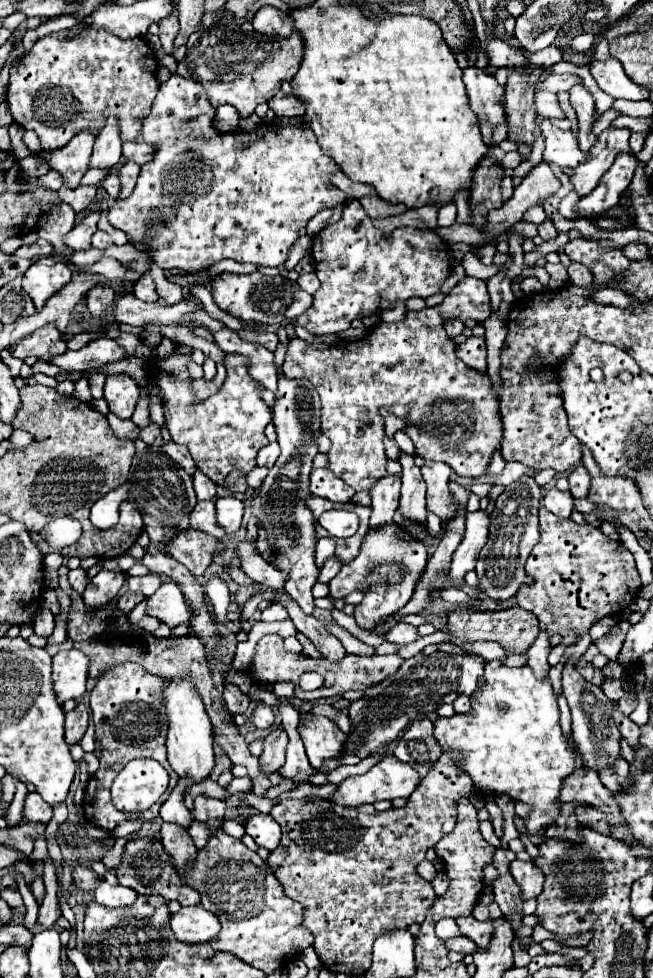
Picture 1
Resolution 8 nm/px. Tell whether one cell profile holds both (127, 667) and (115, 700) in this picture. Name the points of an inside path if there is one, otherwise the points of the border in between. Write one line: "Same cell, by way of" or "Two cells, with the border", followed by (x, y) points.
Same cell, by way of (121, 684)

